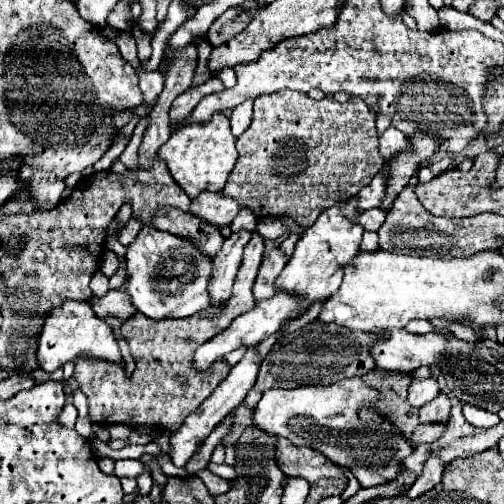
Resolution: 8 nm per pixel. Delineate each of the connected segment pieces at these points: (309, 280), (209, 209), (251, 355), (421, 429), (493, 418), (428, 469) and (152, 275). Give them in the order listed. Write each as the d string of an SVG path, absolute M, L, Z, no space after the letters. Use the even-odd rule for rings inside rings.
M351 196L347 200L335 202L331 208L325 208L315 220L315 224L303 232L303 236L295 244L291 260L277 278L277 290L305 294L303 310L307 310L311 302L335 294L343 278L343 268L361 252L363 226L357 222L357 218L363 214L363 210L359 210L357 204L359 198Z
M203 190L197 198L191 200L189 210L199 218L205 218L207 222L215 222L215 226L221 228L233 222L233 218L239 214L241 208L231 196L225 196L223 192Z
M249 346L247 352L245 352L245 356L243 356L243 360L231 368L229 376L217 386L217 390L199 406L197 412L193 412L183 422L183 426L181 426L181 430L177 430L177 434L171 434L173 454L169 454L169 458L173 460L173 464L177 468L183 468L191 460L191 456L195 454L197 442L201 442L201 438L207 438L215 430L215 426L245 400L247 392L253 388L253 384L257 380L257 372L259 372L259 350L257 350L257 346Z
M419 424L411 434L411 442L413 446L423 442L435 442L441 438L443 430L447 430L447 424Z
M471 404L463 406L463 416L465 416L465 420L469 424L473 424L477 428L491 428L491 426L495 426L501 420L497 414L485 412L485 410L481 410L477 406L471 406Z
M431 454L423 466L423 472L421 472L421 478L415 480L415 484L409 488L407 496L409 498L417 498L421 496L423 492L431 490L433 486L437 486L441 482L441 476L443 476L443 460L439 458L439 454Z
M143 226L137 238L127 246L125 254L127 278L121 292L131 296L131 304L147 318L187 318L209 306L209 280L213 262L189 238L163 232L153 226Z

